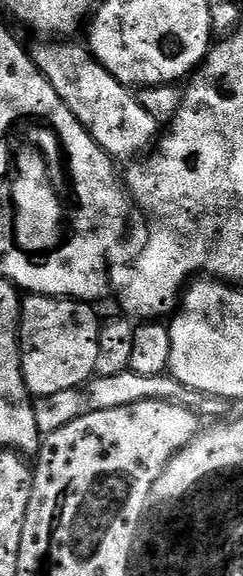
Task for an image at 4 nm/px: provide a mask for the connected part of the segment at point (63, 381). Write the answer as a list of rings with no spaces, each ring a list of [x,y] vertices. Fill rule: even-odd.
[[[28,295],[23,298],[20,307],[20,358],[24,382],[33,398],[58,395],[58,391],[80,389],[92,380],[98,363],[98,347],[102,328],[102,321],[96,318],[96,313],[92,309],[95,308],[91,304],[75,299],[39,295]]]

